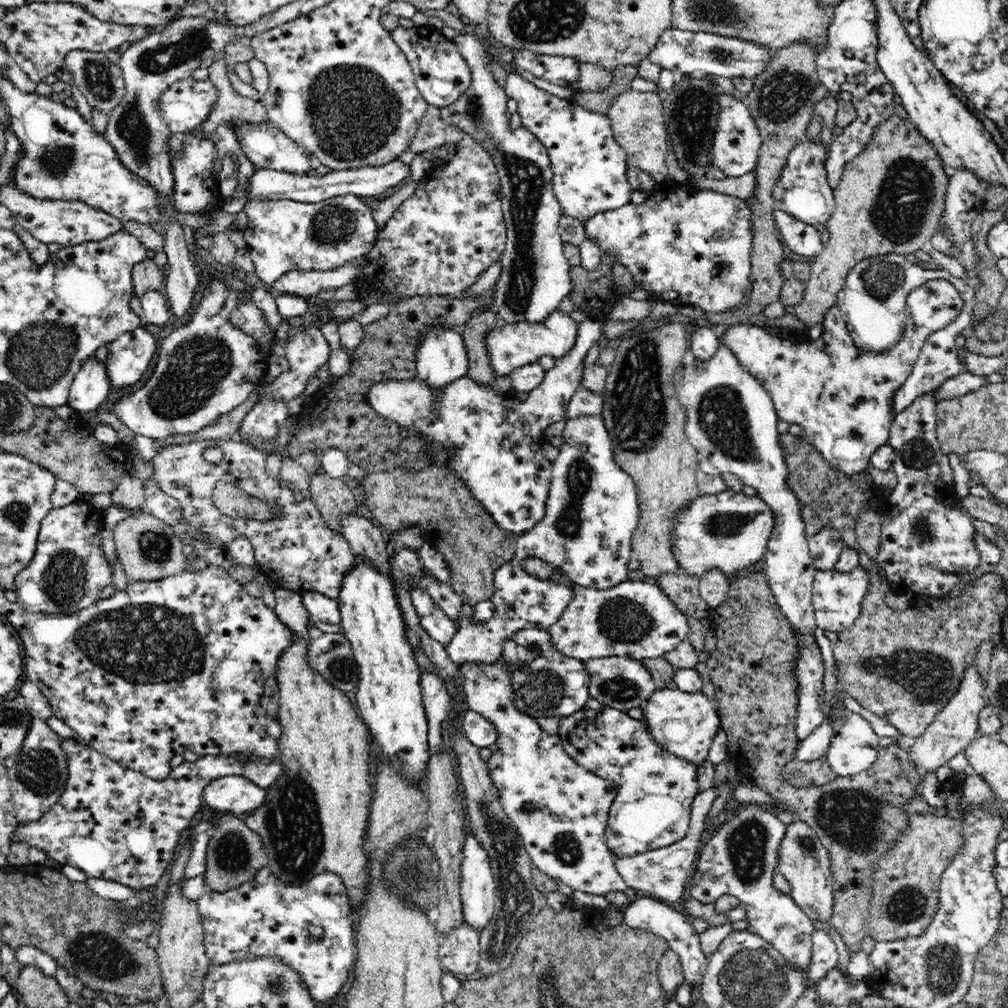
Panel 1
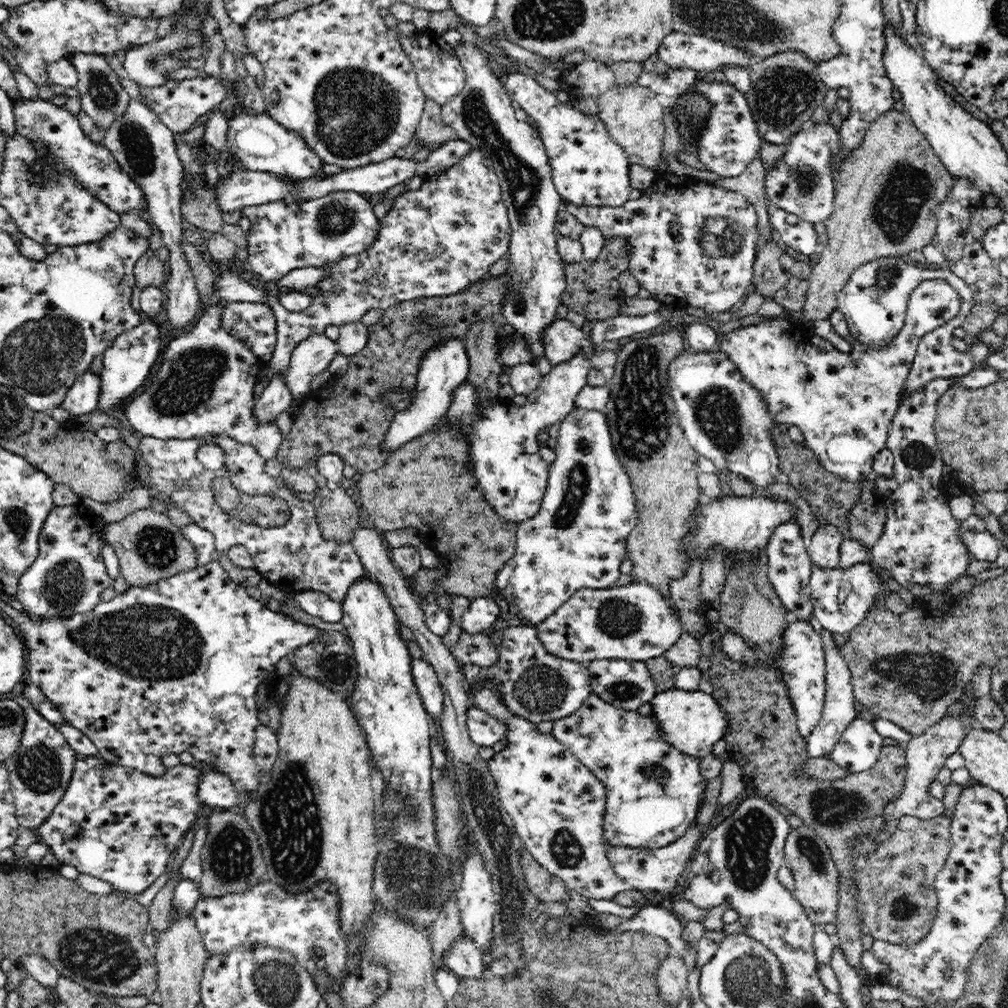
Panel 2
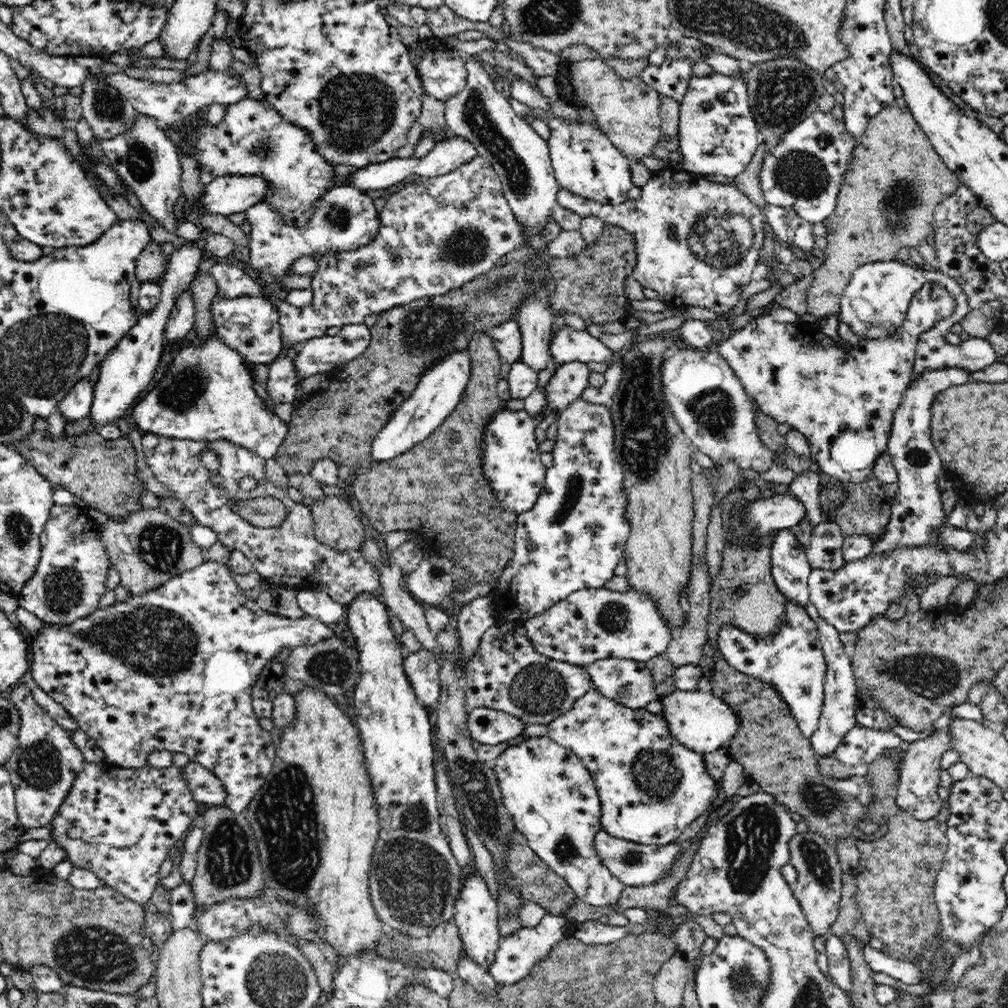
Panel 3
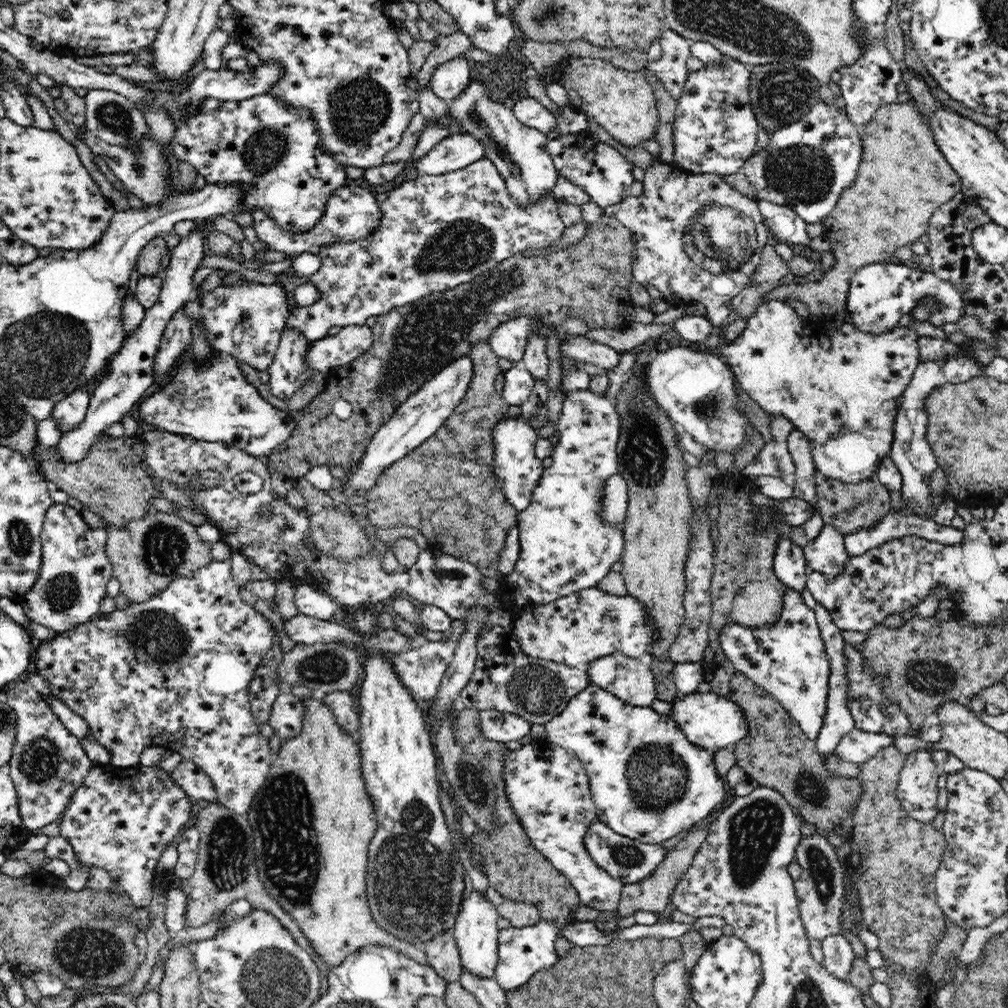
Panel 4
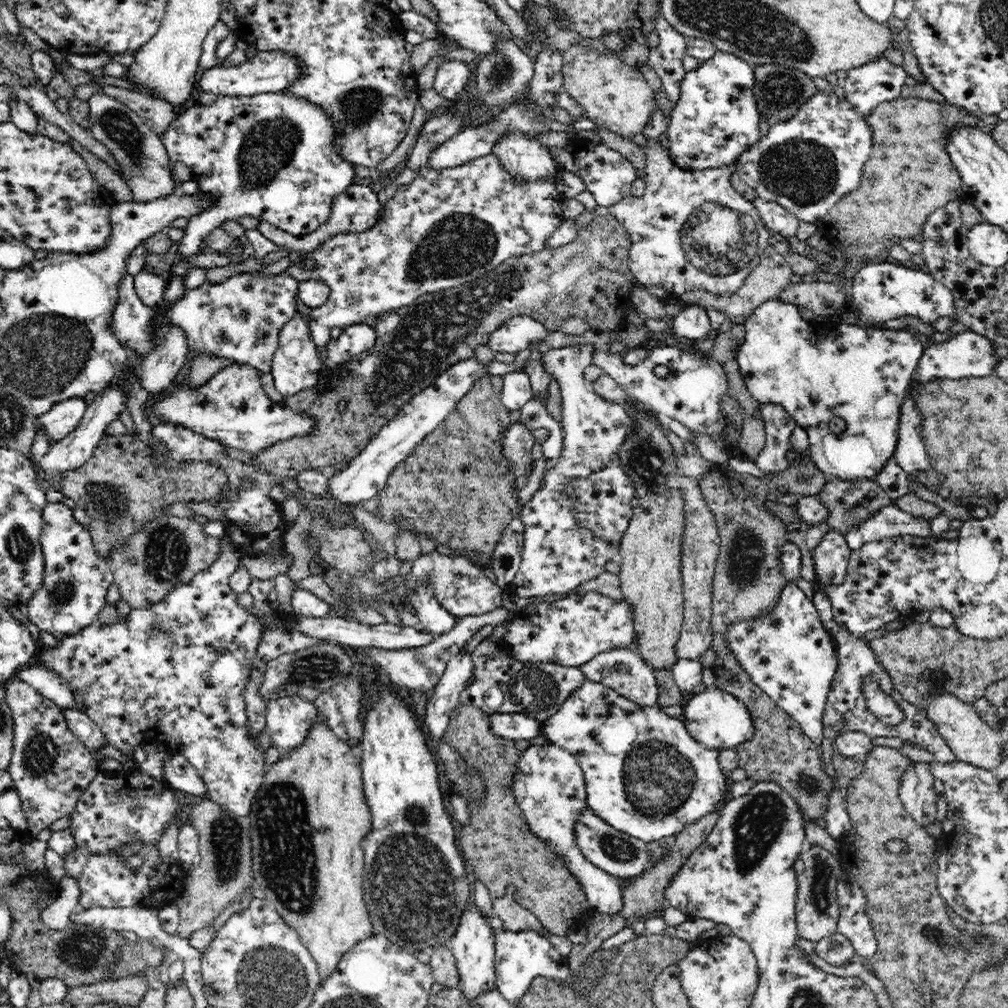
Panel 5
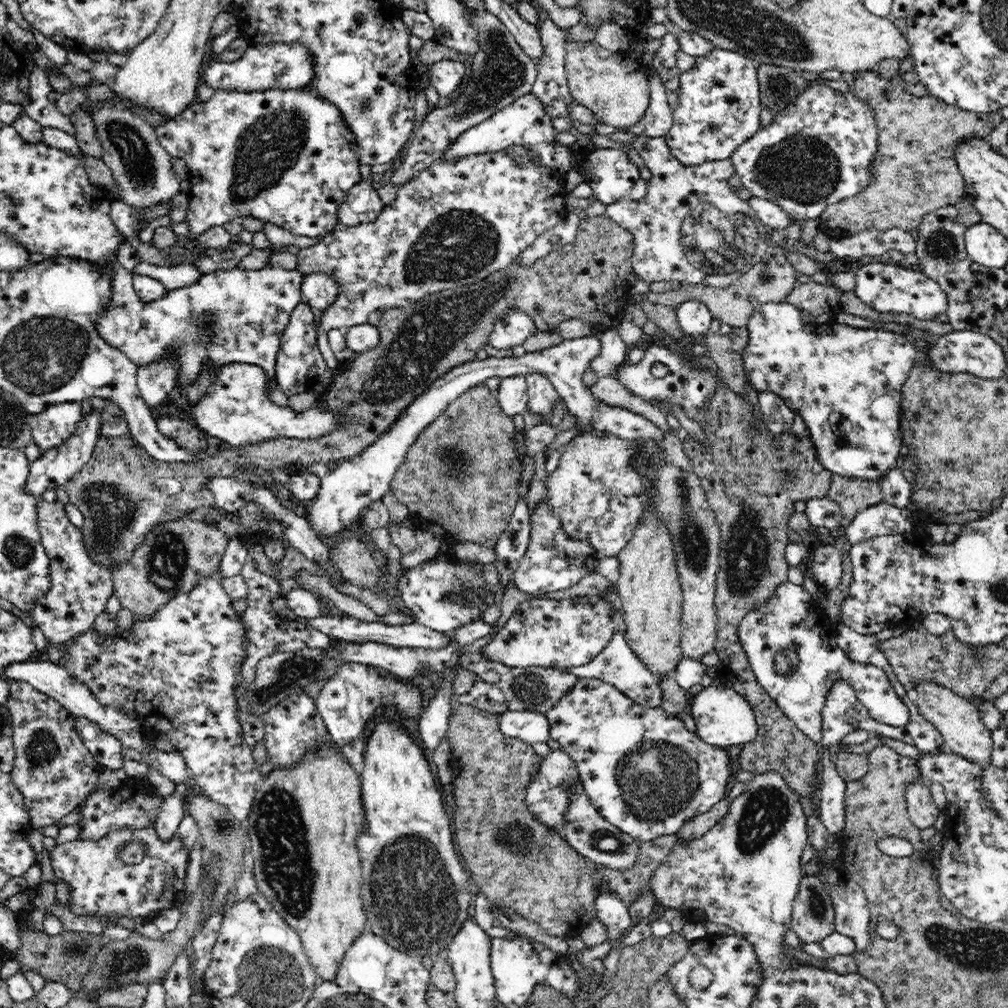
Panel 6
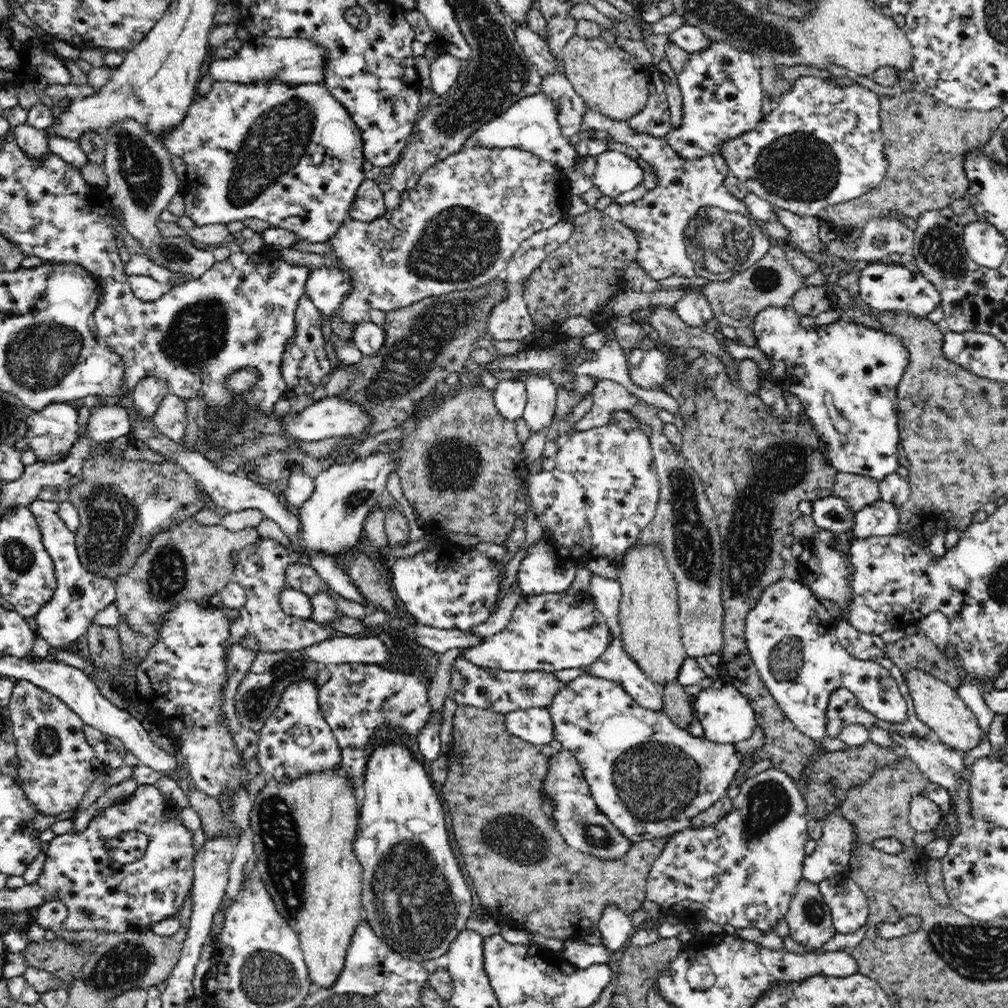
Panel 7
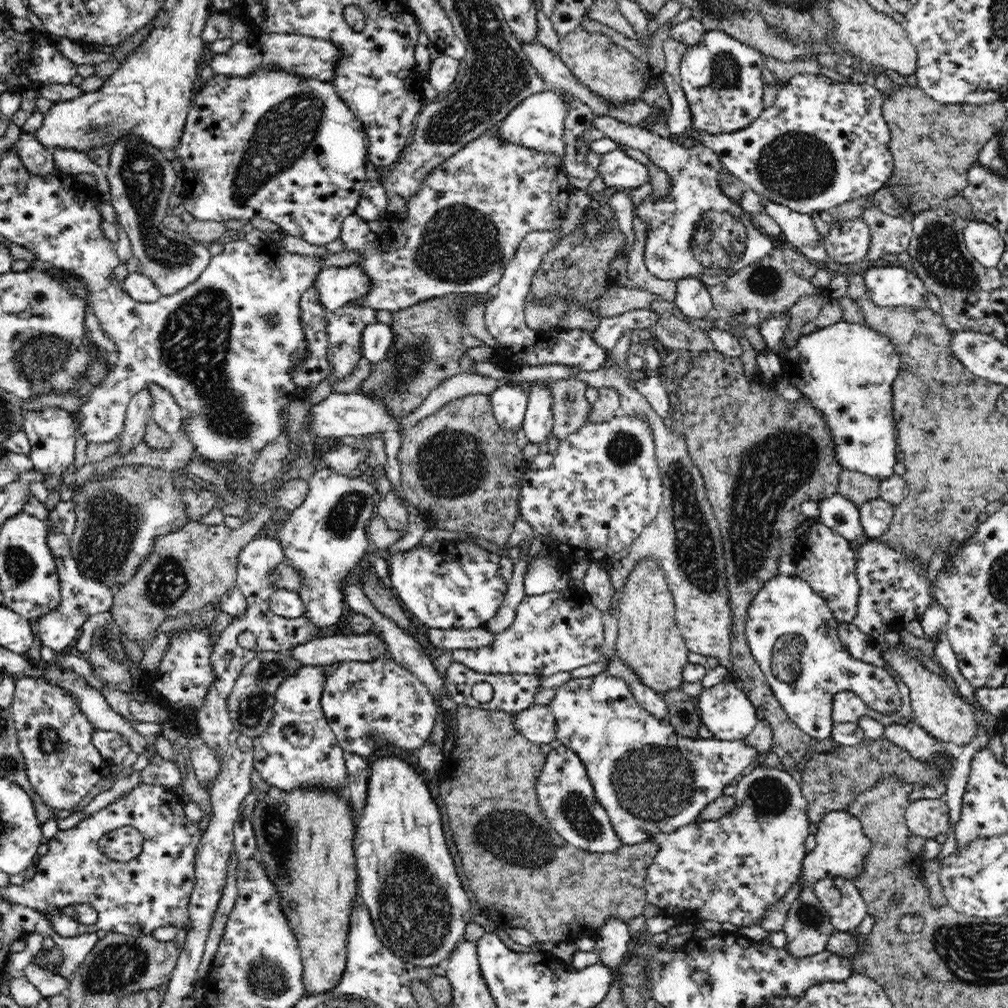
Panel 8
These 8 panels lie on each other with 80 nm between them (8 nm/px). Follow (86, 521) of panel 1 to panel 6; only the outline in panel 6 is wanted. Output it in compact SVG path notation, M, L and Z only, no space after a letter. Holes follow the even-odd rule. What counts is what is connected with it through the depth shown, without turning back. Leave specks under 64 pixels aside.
M41 500L36 508L41 544L50 559L50 590L31 612L36 627L58 646L93 628L97 617L107 610L108 598L115 592L111 571L91 561L82 541L82 529L68 519L64 505L58 500Z

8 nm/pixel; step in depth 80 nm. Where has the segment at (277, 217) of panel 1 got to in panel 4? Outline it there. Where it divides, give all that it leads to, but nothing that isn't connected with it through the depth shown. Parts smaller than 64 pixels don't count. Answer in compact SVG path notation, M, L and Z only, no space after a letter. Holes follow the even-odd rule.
M356 182L346 184L341 189L335 190L329 199L322 220L318 221L312 230L307 230L305 233L285 231L271 221L262 210L252 210L253 227L258 240L268 245L267 250L278 250L278 252L286 254L285 258L292 258L292 256L297 257L302 253L318 255L322 247L332 242L354 242L355 239L366 238L378 228L382 212L380 211L380 202L372 188Z

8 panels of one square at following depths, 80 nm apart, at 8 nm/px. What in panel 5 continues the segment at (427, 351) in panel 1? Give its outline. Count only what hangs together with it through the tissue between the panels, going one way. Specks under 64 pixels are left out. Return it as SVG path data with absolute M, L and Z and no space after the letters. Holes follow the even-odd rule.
M474 358L466 359L458 362L456 365L452 365L446 370L446 372L439 374L433 379L433 383L429 387L422 389L421 393L414 395L410 401L405 402L405 404L401 406L393 420L388 421L382 426L380 432L369 442L368 445L366 445L366 448L362 450L356 458L350 460L350 468L348 468L348 470L344 470L344 472L340 472L340 474L336 473L330 478L330 494L332 494L332 498L334 498L336 502L340 502L340 504L350 504L350 506L352 506L352 504L358 504L358 502L361 504L362 501L370 500L372 499L372 496L377 496L378 492L385 488L389 474L393 472L395 466L404 461L407 456L410 456L415 446L418 446L419 442L422 442L422 439L425 439L426 435L430 434L430 432L434 430L448 414L450 414L451 408L455 406L455 403L460 401L470 388L472 388L472 385L478 381L478 378L492 375L503 377L508 373L525 370L526 360L521 367L518 367L515 361L506 364L491 359L488 363L482 363Z

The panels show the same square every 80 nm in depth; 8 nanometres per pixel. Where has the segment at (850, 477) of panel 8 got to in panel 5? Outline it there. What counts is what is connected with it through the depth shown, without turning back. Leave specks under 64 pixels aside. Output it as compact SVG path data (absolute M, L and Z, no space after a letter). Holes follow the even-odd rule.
M830 477L815 497L829 507L830 518L825 524L842 535L874 512L892 505L886 491L873 479L852 482Z

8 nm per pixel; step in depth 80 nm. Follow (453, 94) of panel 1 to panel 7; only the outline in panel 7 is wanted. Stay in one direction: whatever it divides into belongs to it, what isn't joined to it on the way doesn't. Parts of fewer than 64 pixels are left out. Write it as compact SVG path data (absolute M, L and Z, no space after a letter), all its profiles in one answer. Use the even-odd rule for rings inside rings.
M448 53L431 58L431 79L434 95L447 97L457 85L458 74L461 74L461 59Z

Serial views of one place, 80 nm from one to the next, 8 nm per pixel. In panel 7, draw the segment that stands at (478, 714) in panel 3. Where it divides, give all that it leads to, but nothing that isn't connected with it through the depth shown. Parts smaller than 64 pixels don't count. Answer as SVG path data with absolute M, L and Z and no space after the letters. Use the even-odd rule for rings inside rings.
M548 707L507 712L505 727L510 734L538 747L553 739L554 725Z

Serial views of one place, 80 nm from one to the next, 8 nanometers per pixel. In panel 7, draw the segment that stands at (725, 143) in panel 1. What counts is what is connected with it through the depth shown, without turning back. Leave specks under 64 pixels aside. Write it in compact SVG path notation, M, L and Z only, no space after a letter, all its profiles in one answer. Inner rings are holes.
M724 39L708 40L706 48L689 53L684 70L677 76L684 102L684 116L680 128L671 128L665 137L670 147L685 158L720 154L724 140L736 138L764 118L762 98L765 90L761 82L764 62L752 51L741 50Z

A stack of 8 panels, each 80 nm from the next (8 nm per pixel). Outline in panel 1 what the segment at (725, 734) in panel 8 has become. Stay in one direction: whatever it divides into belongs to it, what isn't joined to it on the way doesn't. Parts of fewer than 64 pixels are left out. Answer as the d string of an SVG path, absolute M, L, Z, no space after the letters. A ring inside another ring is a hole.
M658 689L657 693L642 706L644 721L653 738L674 755L700 764L708 756L708 750L714 742L716 731L721 728L721 718L717 708L710 700L698 692L686 693L677 689Z

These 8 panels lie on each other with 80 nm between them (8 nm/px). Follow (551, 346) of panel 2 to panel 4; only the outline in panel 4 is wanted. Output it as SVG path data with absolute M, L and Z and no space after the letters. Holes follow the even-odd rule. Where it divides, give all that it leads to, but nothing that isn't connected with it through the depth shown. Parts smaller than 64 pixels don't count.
M572 335L560 344L562 355L576 358L577 362L598 365L610 375L617 368L621 352L610 349L586 338L586 335Z

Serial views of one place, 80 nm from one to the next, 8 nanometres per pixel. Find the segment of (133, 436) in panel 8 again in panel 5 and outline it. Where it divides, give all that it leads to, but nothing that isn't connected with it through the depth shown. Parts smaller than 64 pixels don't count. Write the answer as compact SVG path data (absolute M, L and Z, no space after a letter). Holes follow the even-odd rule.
M172 328L154 352L144 358L138 377L142 388L150 394L160 394L169 390L172 381L180 378L185 372L188 357L183 332Z

